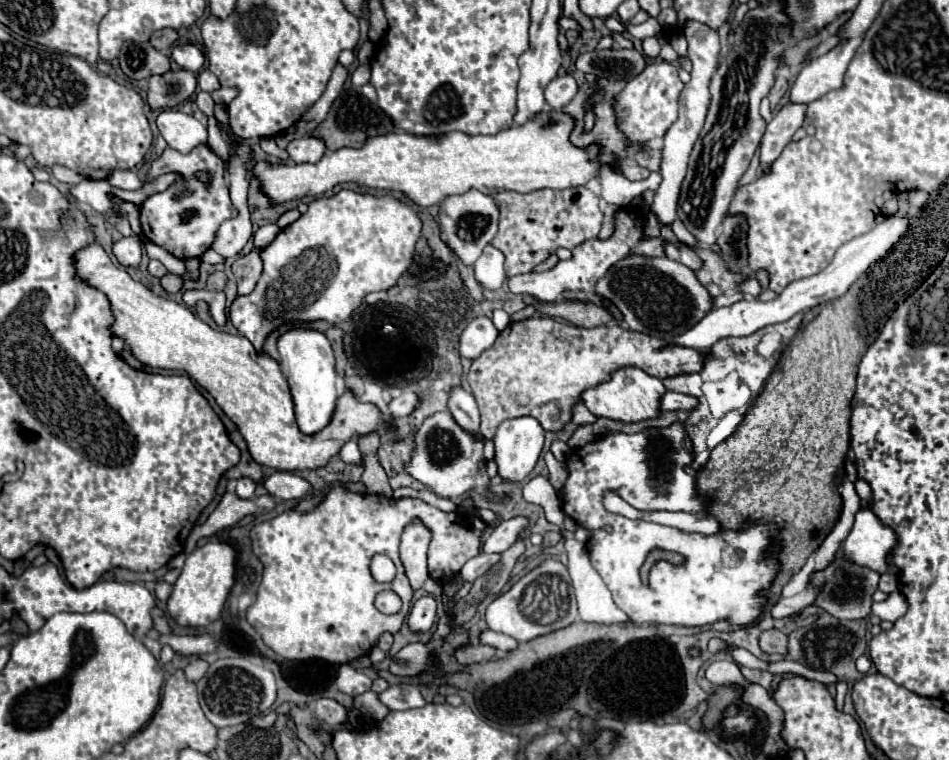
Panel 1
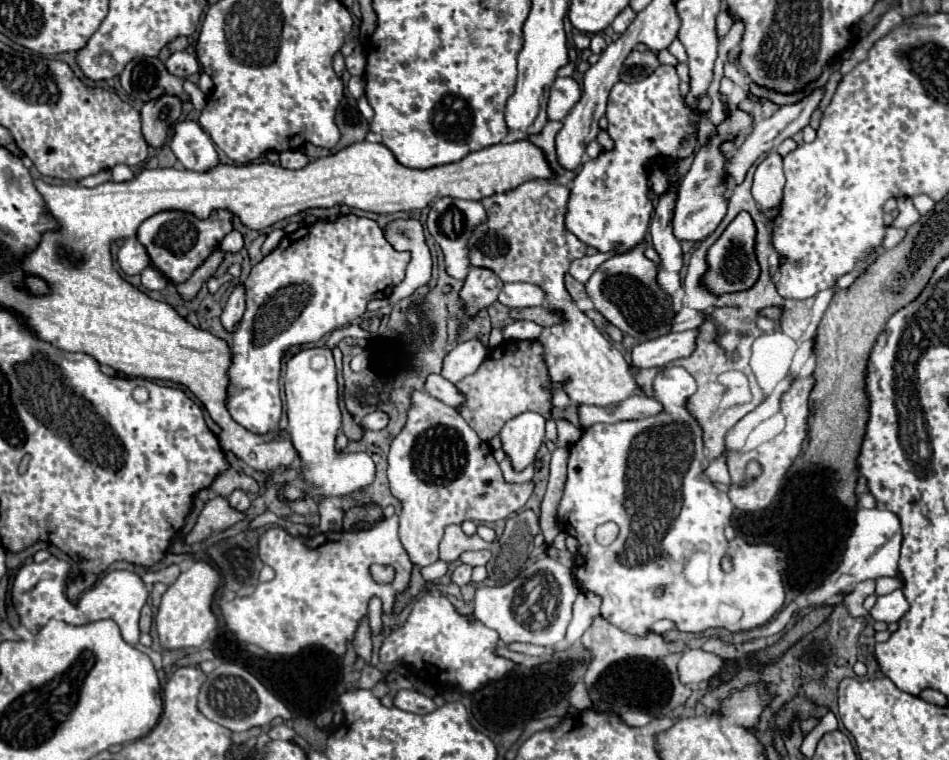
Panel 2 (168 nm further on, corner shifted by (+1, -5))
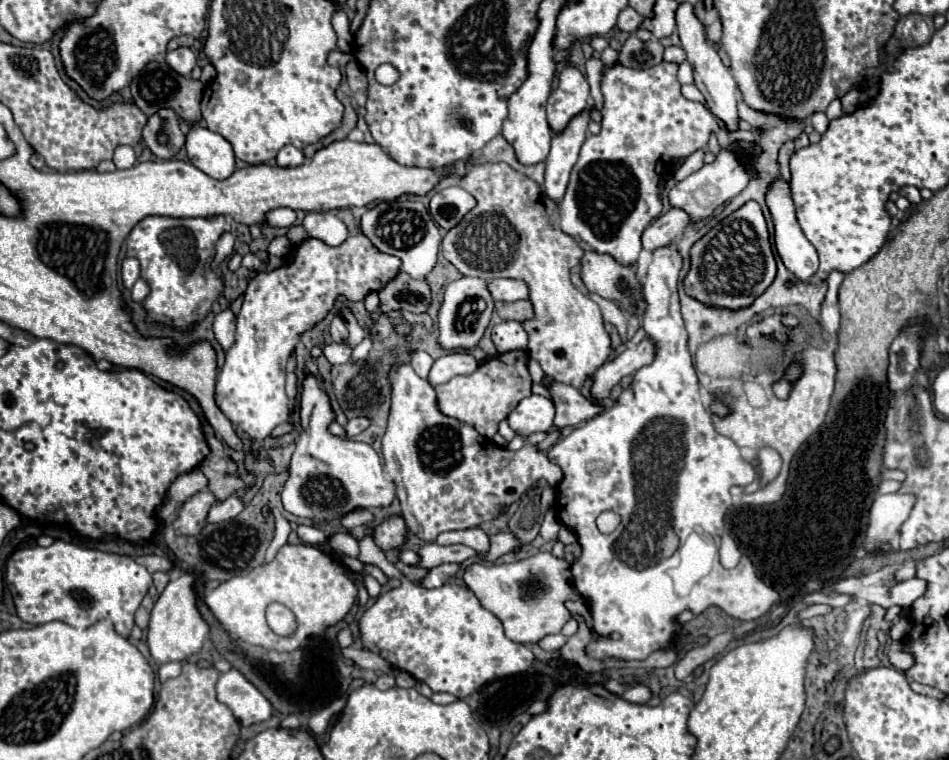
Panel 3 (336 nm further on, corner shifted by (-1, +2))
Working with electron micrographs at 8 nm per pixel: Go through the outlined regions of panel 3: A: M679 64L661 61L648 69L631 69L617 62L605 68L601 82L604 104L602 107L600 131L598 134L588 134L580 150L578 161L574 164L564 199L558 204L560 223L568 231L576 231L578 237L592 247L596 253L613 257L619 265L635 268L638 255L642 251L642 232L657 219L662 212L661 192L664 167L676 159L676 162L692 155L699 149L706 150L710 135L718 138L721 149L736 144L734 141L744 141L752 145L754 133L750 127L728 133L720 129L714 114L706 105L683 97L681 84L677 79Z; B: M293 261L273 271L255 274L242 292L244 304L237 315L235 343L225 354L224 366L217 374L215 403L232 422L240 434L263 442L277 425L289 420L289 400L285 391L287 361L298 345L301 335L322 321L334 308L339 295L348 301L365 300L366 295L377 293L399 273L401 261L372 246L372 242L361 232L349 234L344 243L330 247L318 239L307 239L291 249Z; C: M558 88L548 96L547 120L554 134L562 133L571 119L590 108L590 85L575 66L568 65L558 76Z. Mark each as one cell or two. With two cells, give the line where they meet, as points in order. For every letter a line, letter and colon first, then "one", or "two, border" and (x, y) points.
A: one
B: one
C: one

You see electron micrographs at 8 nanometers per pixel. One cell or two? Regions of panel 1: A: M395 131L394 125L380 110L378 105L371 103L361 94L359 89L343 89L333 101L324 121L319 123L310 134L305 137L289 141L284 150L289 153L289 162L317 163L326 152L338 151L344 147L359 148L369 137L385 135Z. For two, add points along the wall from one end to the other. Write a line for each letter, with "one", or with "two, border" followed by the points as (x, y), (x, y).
A: two, border (309, 135), (318, 138), (323, 143), (326, 151)

